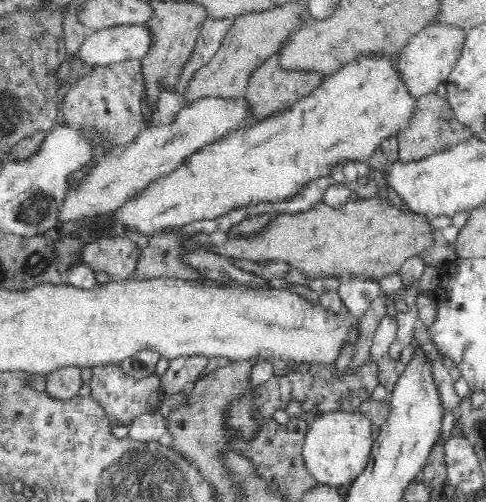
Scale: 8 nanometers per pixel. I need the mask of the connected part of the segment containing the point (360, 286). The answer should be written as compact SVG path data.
M343 278L337 287L343 308L354 318L361 318L367 312L372 301L383 294L378 285L380 284L372 280Z

